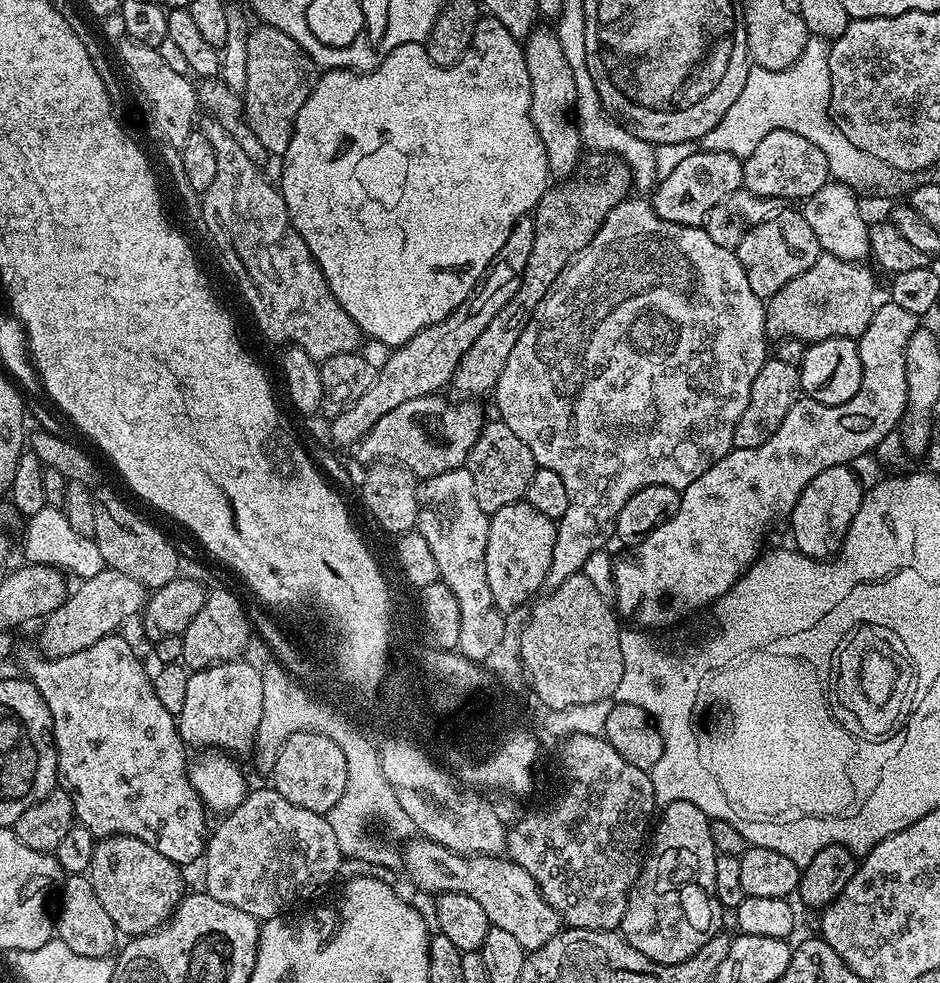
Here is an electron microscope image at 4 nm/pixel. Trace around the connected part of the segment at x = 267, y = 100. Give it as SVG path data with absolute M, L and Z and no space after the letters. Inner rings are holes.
M263 22L251 29L246 42L246 86L242 103L244 120L254 130L254 138L262 142L265 153L283 157L290 146L298 110L310 98L317 75L316 64L290 34Z

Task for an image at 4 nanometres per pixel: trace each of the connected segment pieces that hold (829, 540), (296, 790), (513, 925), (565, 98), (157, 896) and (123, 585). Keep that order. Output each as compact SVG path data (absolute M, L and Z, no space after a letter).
M835 464L830 466L830 470L822 470L822 474L814 474L814 478L810 478L806 490L802 490L790 513L793 540L791 543L795 551L812 559L825 561L835 557L844 545L850 522L858 506L862 506L866 491L865 485L860 485L859 478L852 470L847 464Z
M303 732L290 734L284 740L282 750L278 750L278 758L271 761L271 787L276 789L286 802L294 802L294 806L302 806L302 810L314 810L325 814L342 798L342 790L346 790L346 754L334 742L334 738L326 738L326 734Z
M412 838L403 845L402 864L408 876L424 892L439 894L453 892L467 894L479 902L482 910L486 910L486 918L491 927L506 930L518 942L522 942L525 953L537 952L550 938L554 938L562 930L562 921L558 910L542 898L534 878L522 870L510 858L497 856L461 856L452 852L433 840Z
M551 27L533 28L523 41L523 46L526 70L530 70L530 118L534 122L534 130L538 130L538 138L542 138L548 171L553 177L568 176L575 170L582 153L580 131L574 119L574 70L570 70L570 62L566 62L566 54L562 54L562 42Z
M105 836L96 841L94 858L90 858L86 875L88 881L94 886L94 894L98 894L98 902L102 902L106 914L110 914L110 922L114 922L117 933L124 935L125 932L125 937L131 938L145 936L147 932L153 932L156 928L168 923L186 892L180 872L182 872L181 865L170 862L166 854L158 854L154 846L138 838Z
M105 567L103 572L89 580L81 580L71 589L58 610L43 617L44 629L40 632L40 648L45 657L57 660L78 650L94 646L102 638L113 635L120 627L143 609L146 601L146 589L134 578L118 570Z

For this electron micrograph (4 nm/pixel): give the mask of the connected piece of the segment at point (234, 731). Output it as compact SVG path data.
M237 658L235 660L223 660L221 664L211 664L208 668L195 669L189 675L186 682L186 699L182 706L182 714L178 718L178 727L180 736L184 739L185 745L191 746L193 749L199 750L232 750L228 748L244 748L253 743L256 738L256 731L260 729L260 719L262 718L262 671L259 667L255 668L252 664L247 664L244 658Z

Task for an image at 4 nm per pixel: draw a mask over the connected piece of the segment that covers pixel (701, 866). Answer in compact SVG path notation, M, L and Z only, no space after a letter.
M690 802L665 804L659 816L654 824L654 835L643 857L641 870L636 875L636 881L632 883L632 889L628 891L626 914L622 918L619 931L624 941L642 950L646 958L659 964L677 964L688 960L690 955L688 939L691 938L692 932L707 933L708 916L721 915L720 903L714 895L714 862L718 853L710 838L712 820L705 812L698 810L698 806Z

